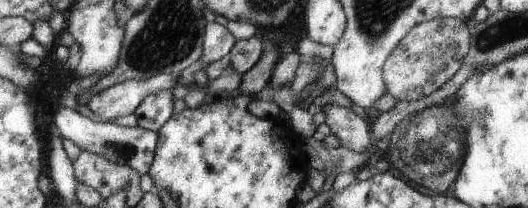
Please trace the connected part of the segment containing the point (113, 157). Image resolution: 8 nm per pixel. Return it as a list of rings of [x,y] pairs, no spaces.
[[[64,106],[58,108],[53,115],[53,125],[59,131],[61,138],[77,145],[80,151],[89,151],[89,153],[101,155],[107,161],[117,163],[117,165],[127,165],[129,169],[133,169],[139,174],[148,173],[157,147],[158,135],[156,132],[143,129],[137,125],[127,127],[105,121],[93,121],[88,116],[83,116],[76,110]]]

